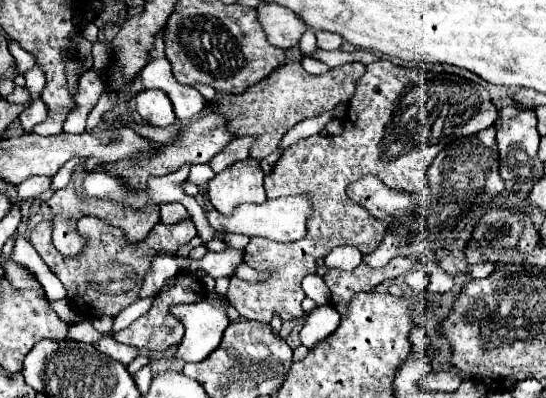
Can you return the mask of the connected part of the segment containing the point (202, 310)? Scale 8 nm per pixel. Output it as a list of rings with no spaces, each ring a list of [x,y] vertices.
[[[212,293],[212,299],[172,307],[172,315],[176,315],[186,329],[172,361],[180,365],[200,363],[220,345],[222,333],[230,323],[224,311],[224,301],[224,297]]]

